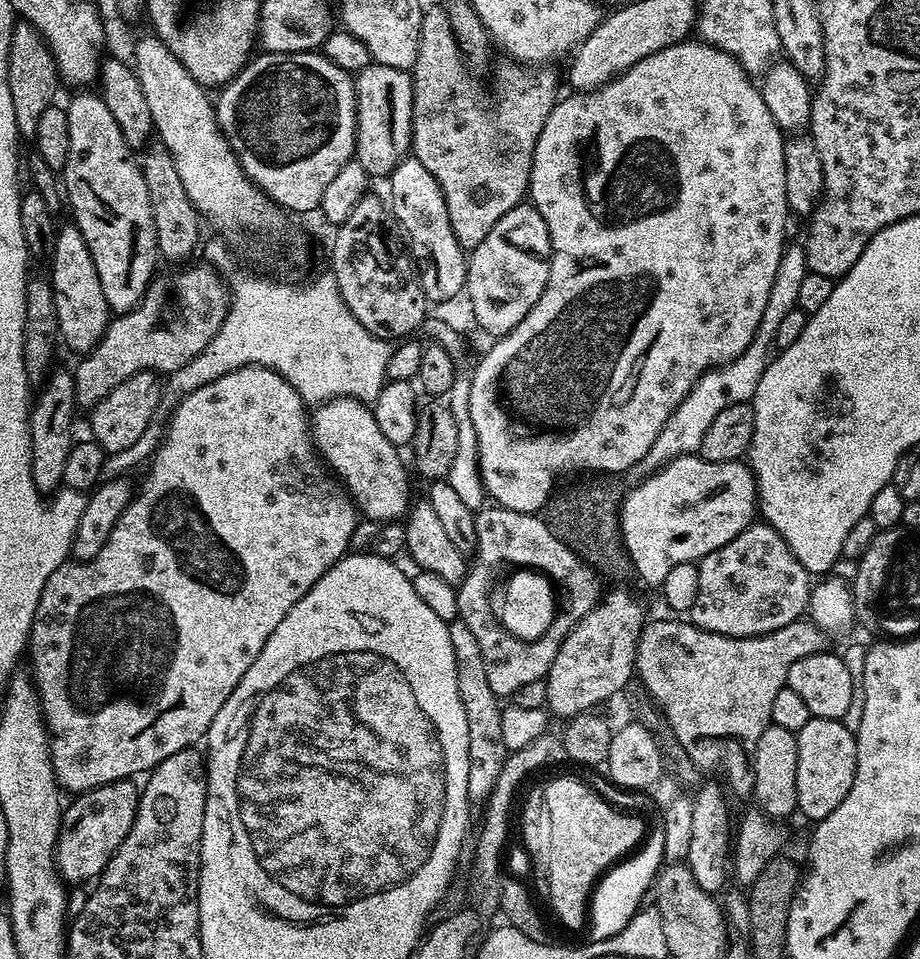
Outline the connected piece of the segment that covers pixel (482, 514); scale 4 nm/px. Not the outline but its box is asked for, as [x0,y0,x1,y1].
[456,506,602,698]

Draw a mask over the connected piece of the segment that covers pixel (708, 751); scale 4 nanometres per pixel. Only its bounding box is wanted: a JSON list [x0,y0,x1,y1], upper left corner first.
[636,618,829,799]

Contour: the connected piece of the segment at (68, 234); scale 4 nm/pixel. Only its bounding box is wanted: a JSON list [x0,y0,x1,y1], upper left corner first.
[50,222,110,354]

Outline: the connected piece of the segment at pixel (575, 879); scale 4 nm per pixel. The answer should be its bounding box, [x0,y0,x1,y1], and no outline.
[543,776,646,929]

